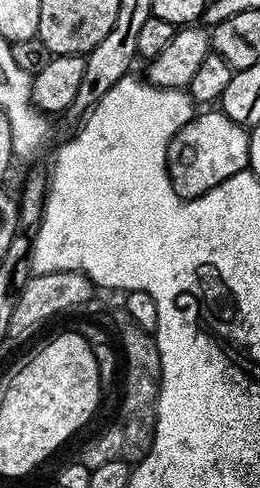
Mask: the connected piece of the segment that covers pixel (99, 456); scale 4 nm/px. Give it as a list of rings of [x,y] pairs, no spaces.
[[[119,313],[118,338],[122,341],[122,358],[126,361],[126,383],[122,386],[122,403],[114,423],[107,428],[106,434],[99,436],[83,448],[80,461],[89,470],[108,464],[108,460],[120,460],[137,464],[145,458],[154,443],[154,425],[158,419],[158,393],[162,387],[162,365],[158,351],[158,339],[153,333],[140,328],[128,313]]]

